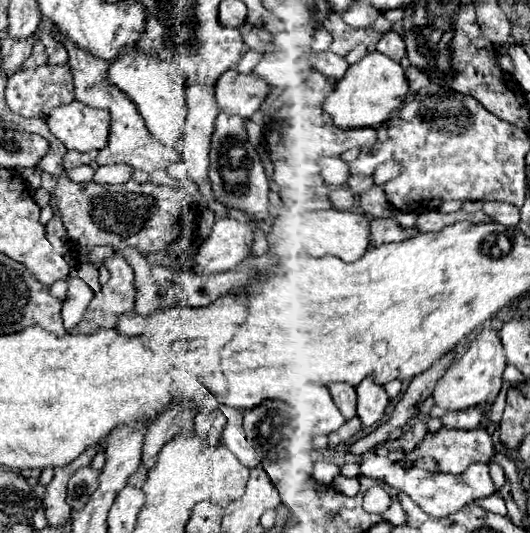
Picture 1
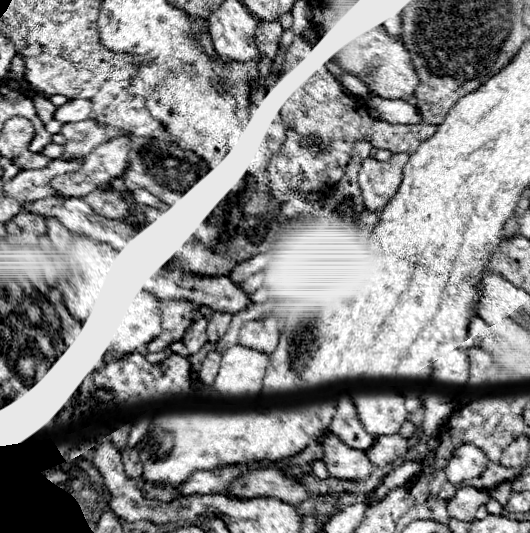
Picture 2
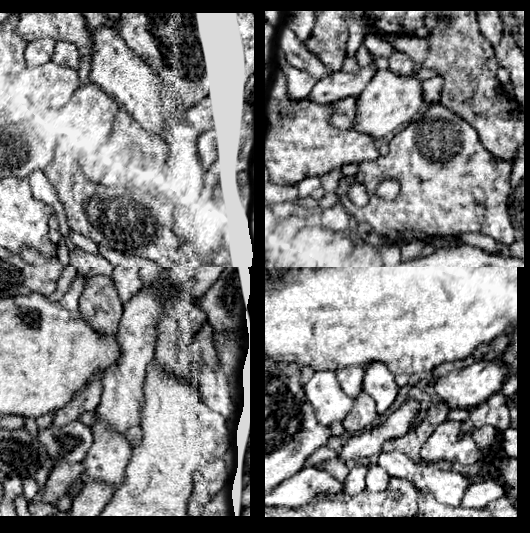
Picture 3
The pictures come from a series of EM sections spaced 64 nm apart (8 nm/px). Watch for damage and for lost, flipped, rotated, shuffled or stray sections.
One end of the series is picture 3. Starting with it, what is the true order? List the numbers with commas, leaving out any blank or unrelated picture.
3, 1, 2

